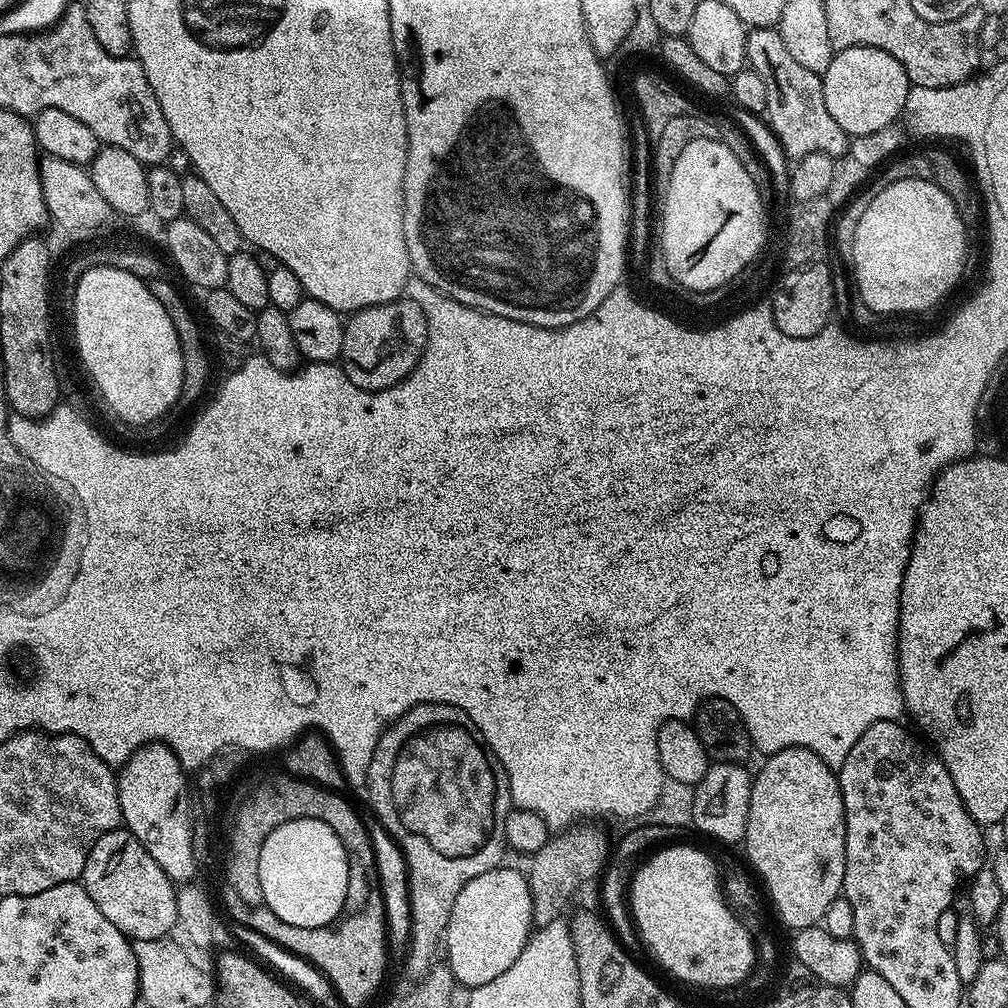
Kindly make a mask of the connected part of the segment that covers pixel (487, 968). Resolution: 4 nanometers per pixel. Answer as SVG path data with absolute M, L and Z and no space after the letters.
M491 868L486 874L478 874L466 886L454 902L446 933L446 963L457 985L465 984L471 990L490 984L510 966L514 958L522 954L532 935L532 895L528 889L528 877L516 868Z

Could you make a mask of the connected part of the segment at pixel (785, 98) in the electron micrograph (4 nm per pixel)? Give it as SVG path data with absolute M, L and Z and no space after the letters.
M775 27L753 28L746 38L747 67L753 68L766 82L768 111L766 123L777 136L789 161L806 158L806 154L826 154L833 158L847 153L850 137L830 118L826 110L824 81L814 70L806 70L791 56L782 42L782 34Z

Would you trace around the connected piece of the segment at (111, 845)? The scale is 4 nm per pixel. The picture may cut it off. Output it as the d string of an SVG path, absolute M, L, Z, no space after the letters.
M127 827L115 828L94 842L86 858L82 883L86 894L94 898L94 906L131 941L167 937L176 922L177 885L164 873L162 866L150 858L142 842L138 842Z

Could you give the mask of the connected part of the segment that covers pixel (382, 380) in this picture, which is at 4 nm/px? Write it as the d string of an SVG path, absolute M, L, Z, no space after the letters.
M404 298L370 306L347 317L340 356L344 372L354 386L367 392L381 392L404 381L401 376L396 376L396 360L404 364L407 376L420 364L424 344L412 344L412 348L408 348L408 340L396 332L396 324L400 324L400 308L404 308Z

